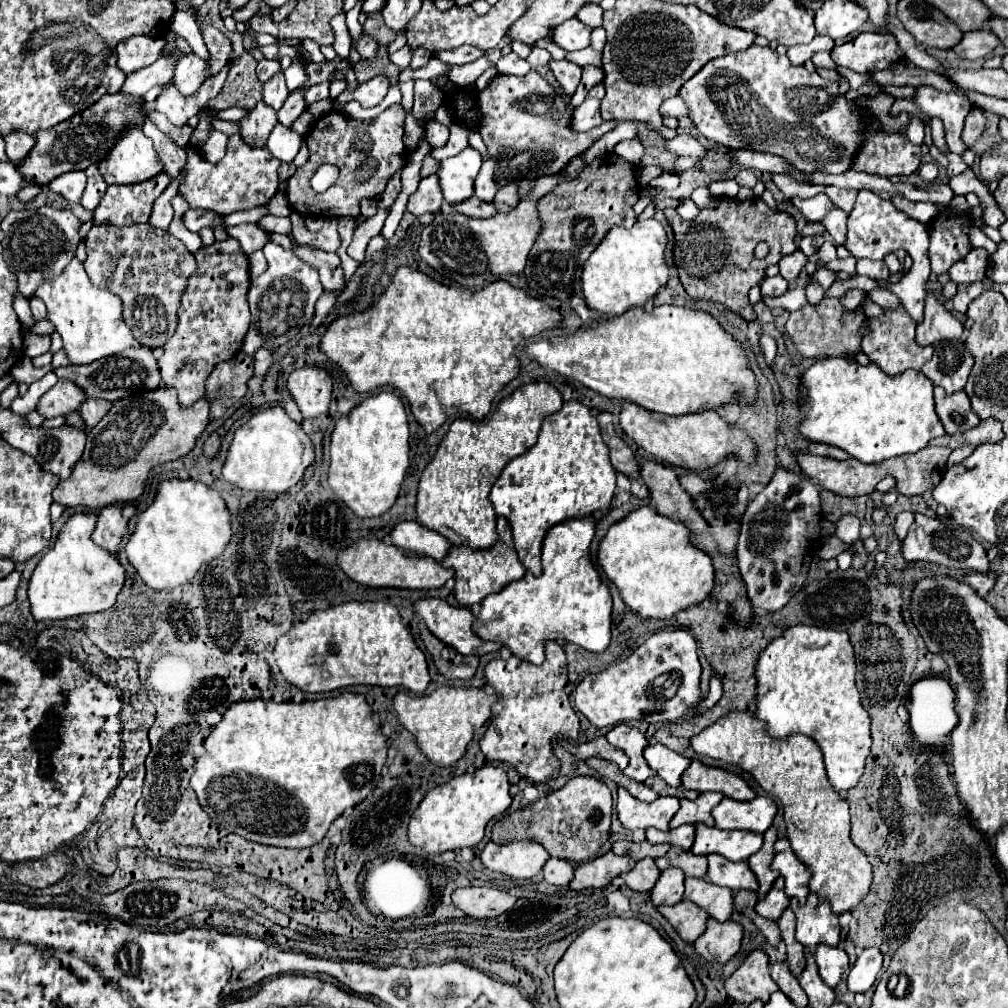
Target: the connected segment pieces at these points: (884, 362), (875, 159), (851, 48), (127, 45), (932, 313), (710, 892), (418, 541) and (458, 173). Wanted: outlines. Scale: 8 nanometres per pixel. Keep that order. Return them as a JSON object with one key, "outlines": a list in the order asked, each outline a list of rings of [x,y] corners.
{"outlines":[[[[903,306],[891,310],[885,308],[881,316],[877,318],[869,318],[867,322],[867,332],[861,340],[861,350],[885,372],[885,374],[901,374],[909,368],[913,370],[921,370],[921,366],[931,358],[933,354],[933,346],[919,346],[915,342],[915,322],[913,318],[907,314],[907,310]]],[[[869,128],[867,140],[855,158],[853,170],[875,172],[879,176],[909,176],[913,174],[921,160],[921,148],[911,144],[903,134],[875,132]]],[[[861,32],[857,38],[831,50],[837,66],[859,74],[889,70],[903,60],[903,50],[889,32]]],[[[131,36],[117,46],[117,66],[125,74],[131,74],[139,68],[153,64],[161,56],[163,48],[165,48],[163,38]]],[[[927,292],[925,298],[925,314],[917,324],[917,340],[919,344],[933,344],[939,340],[961,338],[963,324],[937,300],[935,292]]],[[[685,878],[685,900],[699,904],[719,922],[725,922],[733,914],[733,890],[715,886],[705,878]]],[[[417,522],[397,524],[391,532],[391,540],[397,548],[403,548],[407,552],[415,552],[421,556],[429,556],[437,562],[441,562],[445,558],[445,554],[449,552],[449,546],[451,546],[447,538],[423,528]]],[[[467,146],[461,154],[441,162],[437,172],[447,204],[459,204],[473,196],[473,184],[481,168],[481,156]]]]}

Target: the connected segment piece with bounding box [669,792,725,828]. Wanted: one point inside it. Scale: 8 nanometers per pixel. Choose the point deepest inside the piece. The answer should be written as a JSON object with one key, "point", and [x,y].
{"point":[699,810]}

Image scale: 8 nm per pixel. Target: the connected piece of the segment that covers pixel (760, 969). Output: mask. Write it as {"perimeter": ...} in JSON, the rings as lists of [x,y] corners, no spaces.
{"perimeter":[[[753,950],[749,958],[725,980],[725,988],[737,1002],[767,1002],[771,992],[777,990],[777,984],[769,976],[769,956],[763,950]]]}

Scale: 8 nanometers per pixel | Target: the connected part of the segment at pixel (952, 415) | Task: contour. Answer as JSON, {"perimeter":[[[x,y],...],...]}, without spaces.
{"perimeter":[[[935,386],[935,404],[937,404],[937,414],[949,436],[971,430],[981,422],[981,418],[973,412],[971,400],[963,390],[947,394],[943,388]]]}

